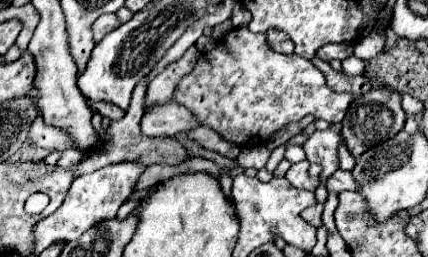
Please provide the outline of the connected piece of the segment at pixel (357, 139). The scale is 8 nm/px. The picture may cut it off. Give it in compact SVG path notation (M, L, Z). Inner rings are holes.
M371 89L369 93L353 99L353 103L349 105L349 109L345 113L345 119L341 121L341 125L343 125L341 127L341 137L343 137L345 145L347 145L347 149L351 151L351 155L359 157L363 151L367 151L371 147L395 137L403 129L405 119L407 119L407 115L405 115L405 111L401 107L399 93L385 91L385 89L381 89L381 91Z

